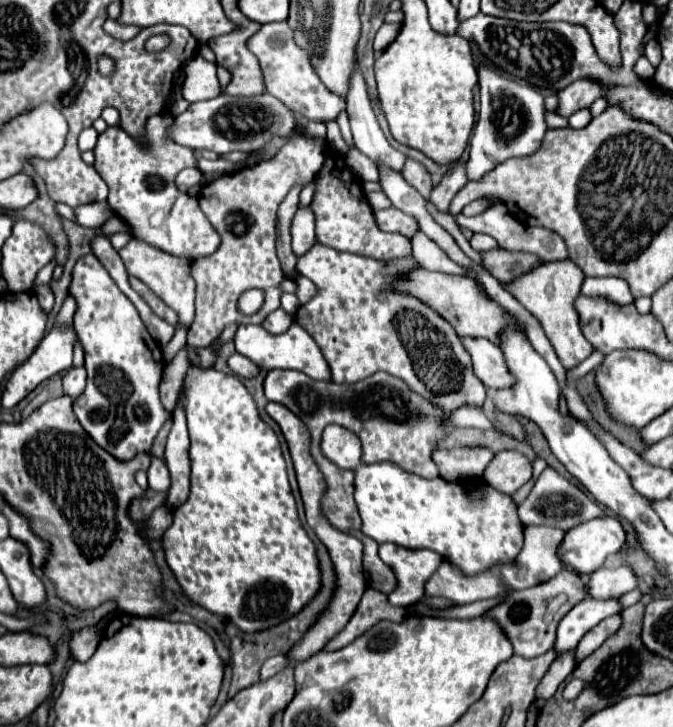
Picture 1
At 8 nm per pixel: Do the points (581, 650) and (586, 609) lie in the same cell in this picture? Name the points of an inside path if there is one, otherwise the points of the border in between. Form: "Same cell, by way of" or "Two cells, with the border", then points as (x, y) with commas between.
Two cells, with the border (575, 649), (583, 636), (591, 628), (599, 624), (601, 620), (620, 614)

